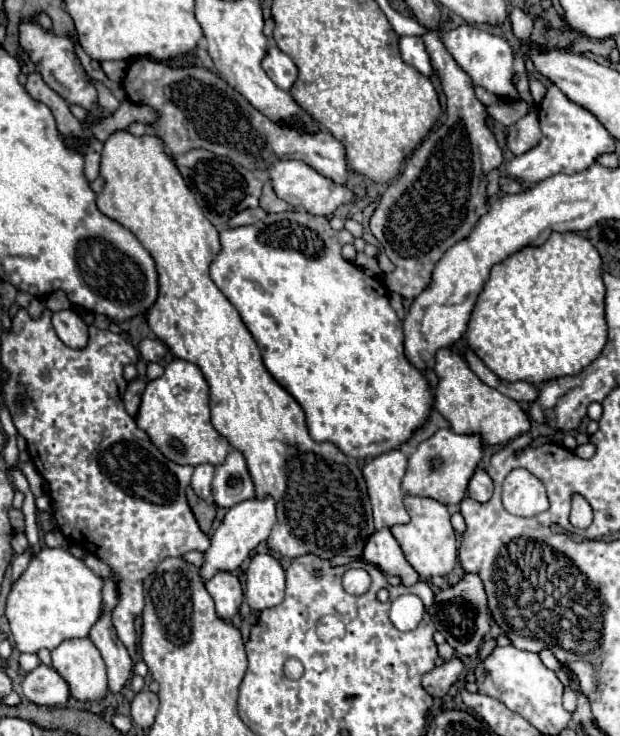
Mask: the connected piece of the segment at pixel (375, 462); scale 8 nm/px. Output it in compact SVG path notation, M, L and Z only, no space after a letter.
M390 451L380 457L368 459L364 465L364 479L368 485L370 503L374 509L376 529L390 529L410 521L404 509L404 491L400 487L406 471L406 455Z

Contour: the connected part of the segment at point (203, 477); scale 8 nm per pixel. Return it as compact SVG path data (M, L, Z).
M198 465L194 467L194 475L192 475L192 489L200 499L208 499L210 497L210 489L212 489L212 477L214 477L214 465Z

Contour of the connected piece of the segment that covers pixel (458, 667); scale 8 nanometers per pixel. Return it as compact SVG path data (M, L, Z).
M452 657L450 661L444 661L440 667L434 667L430 673L426 673L422 677L422 685L430 695L444 697L448 689L458 681L462 669L464 669L462 659Z

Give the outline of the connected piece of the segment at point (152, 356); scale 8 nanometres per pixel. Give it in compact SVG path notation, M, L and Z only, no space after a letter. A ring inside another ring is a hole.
M144 339L140 343L140 355L146 359L146 361L160 361L164 355L166 355L168 347L166 343L158 341L158 339Z

